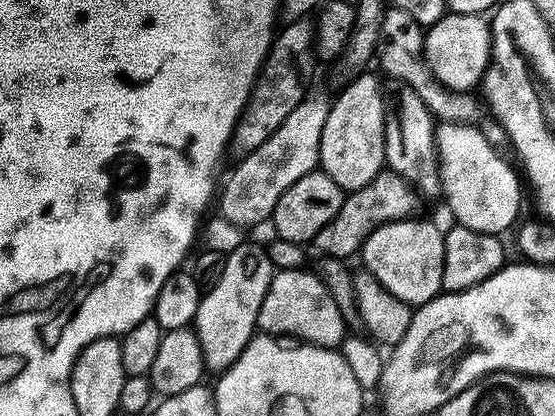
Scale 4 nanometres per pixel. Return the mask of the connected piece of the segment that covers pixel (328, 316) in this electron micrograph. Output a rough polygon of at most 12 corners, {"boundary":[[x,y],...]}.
{"boundary":[[278,270],[257,326],[335,349],[339,304],[314,272]]}

